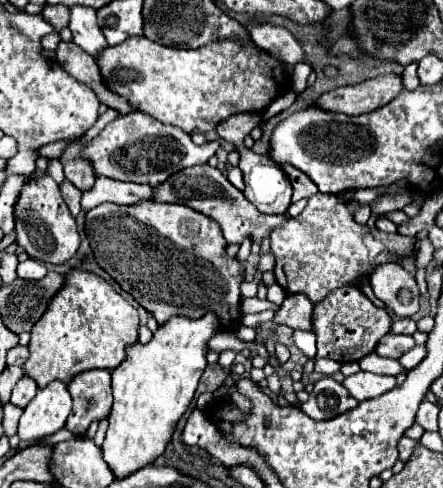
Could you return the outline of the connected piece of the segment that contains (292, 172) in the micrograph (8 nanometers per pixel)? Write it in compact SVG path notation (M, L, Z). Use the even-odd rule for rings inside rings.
M283 164L281 168L287 172L287 176L293 184L293 202L301 200L301 198L311 198L313 194L319 192L317 184L313 184L313 180L309 180L309 176L305 176L301 170L293 168L291 164Z

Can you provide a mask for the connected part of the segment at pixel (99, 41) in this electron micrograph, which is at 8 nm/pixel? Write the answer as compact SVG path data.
M75 4L71 6L71 22L69 28L73 32L73 42L79 44L87 54L95 56L107 48L105 36L97 24L97 14L91 6Z

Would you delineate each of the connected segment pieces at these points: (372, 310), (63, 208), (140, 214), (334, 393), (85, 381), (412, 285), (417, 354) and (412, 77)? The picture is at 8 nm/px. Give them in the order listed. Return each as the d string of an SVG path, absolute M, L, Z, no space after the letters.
M351 284L329 292L321 302L313 304L313 332L317 336L317 356L304 365L305 373L314 371L314 362L320 358L333 358L337 362L357 362L371 354L377 342L389 332L391 316L385 308L375 306L359 288Z
M45 174L41 178L31 178L23 184L19 198L15 202L15 232L17 244L31 256L51 264L63 264L79 248L79 234L75 228L75 218L71 216L65 200L61 198L57 182Z
M141 200L131 206L107 202L85 214L85 232L97 264L147 312L151 312L159 324L175 314L197 318L205 312L217 312L217 316L221 316L223 330L235 332L241 326L239 284L243 278L243 268L237 258L225 256L227 244L221 240L217 224L213 224L213 220L207 216L201 216L201 212L193 212L181 204L161 204L155 200Z
M325 376L315 384L313 392L309 394L309 400L301 404L301 410L313 420L327 420L331 416L337 416L355 408L357 404L359 402L353 396L349 396L343 384Z
M87 370L69 382L73 396L73 412L67 418L67 428L83 434L93 420L101 420L111 410L111 372Z
M397 262L375 266L371 272L373 294L385 302L401 318L409 318L419 310L419 288L415 278Z
M415 346L413 350L409 350L407 354L403 354L403 356L399 358L399 364L401 364L405 370L411 370L411 368L415 368L415 366L421 362L423 356L425 356L425 346Z
M411 63L403 71L403 85L407 90L413 91L420 85L417 75L417 63Z

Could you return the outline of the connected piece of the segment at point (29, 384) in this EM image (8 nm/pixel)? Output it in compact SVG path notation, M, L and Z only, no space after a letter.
M23 376L19 382L17 382L17 386L13 388L13 394L11 394L11 402L15 404L15 406L27 406L29 404L29 400L37 394L37 390L39 390L39 386L37 386L37 382L33 380L33 378L29 378L29 376Z

